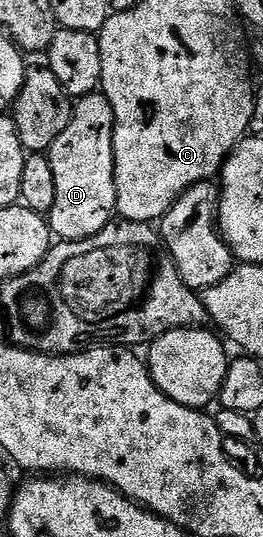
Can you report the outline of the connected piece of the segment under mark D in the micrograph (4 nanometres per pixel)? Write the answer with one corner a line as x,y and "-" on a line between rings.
97,91
79,98
72,106
72,118
66,127
66,131
62,131
62,135
58,135
58,139
54,139
52,148
48,150
46,156
50,167
54,171
54,207
50,214
50,228
60,241
81,241
82,239
90,239
94,235
98,235
98,231
102,231
117,216
116,212
116,168
114,167
114,111
110,107
110,103
106,100
103,92

